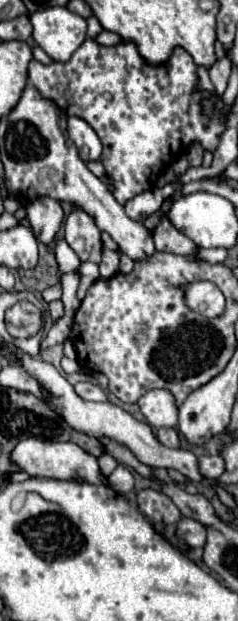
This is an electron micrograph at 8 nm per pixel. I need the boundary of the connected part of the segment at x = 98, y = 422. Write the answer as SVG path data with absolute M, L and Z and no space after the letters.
M26 354L26 356L22 356L22 368L26 368L36 380L40 380L44 384L44 388L50 392L50 408L54 408L56 412L60 412L64 416L64 420L72 428L76 428L78 432L84 432L84 434L94 436L94 438L96 436L98 438L100 436L108 436L108 438L112 438L112 440L128 446L136 454L136 458L140 462L148 464L148 466L154 466L154 468L174 468L174 470L182 472L194 484L202 484L204 482L204 476L202 476L202 472L198 468L198 458L196 458L194 452L184 450L184 448L166 448L166 446L162 446L156 440L152 428L146 422L134 420L128 412L124 412L122 408L118 408L118 406L114 406L110 402L86 402L86 400L82 400L74 392L74 388L68 384L68 380L52 364L48 364L48 362L34 360L34 358L30 358Z

